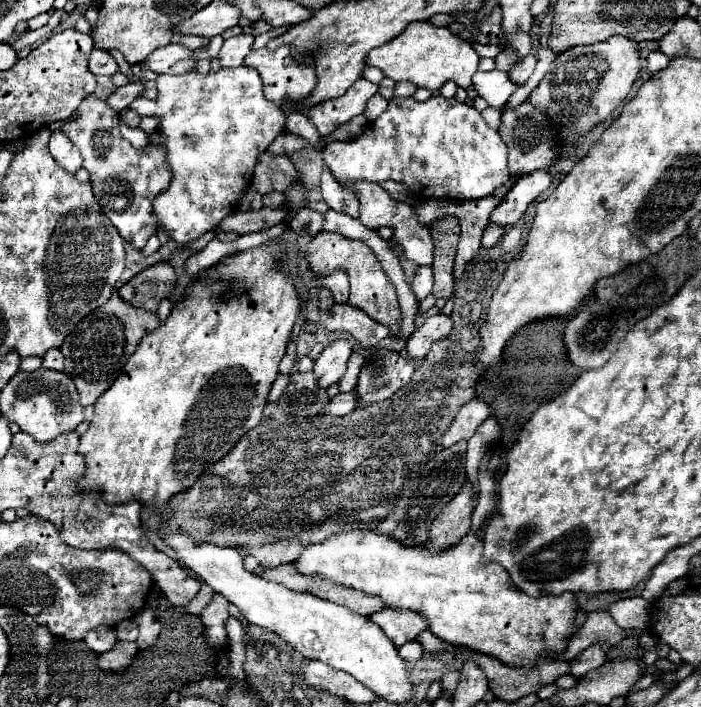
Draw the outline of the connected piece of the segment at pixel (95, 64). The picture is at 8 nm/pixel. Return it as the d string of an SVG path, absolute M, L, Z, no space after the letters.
M95 47L91 51L91 57L89 57L89 69L91 69L93 75L107 75L107 77L111 77L111 75L115 75L119 71L119 65L115 63L115 59L107 51Z

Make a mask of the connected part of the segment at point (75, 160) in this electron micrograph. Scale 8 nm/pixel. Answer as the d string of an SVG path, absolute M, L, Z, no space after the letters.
M56 131L51 135L49 153L69 173L75 173L77 169L81 169L81 153L79 153L79 149L61 131Z

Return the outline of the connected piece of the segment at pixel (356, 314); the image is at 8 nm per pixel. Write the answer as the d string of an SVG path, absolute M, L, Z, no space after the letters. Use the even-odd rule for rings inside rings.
M331 305L321 313L321 325L327 331L351 333L361 347L377 347L381 339L389 337L389 329L385 325L373 321L369 315L351 305Z

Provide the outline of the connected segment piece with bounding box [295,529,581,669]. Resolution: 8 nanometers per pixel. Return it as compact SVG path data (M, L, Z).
M351 529L331 535L319 545L305 547L305 551L295 561L295 567L299 573L317 575L345 587L359 589L367 595L377 595L391 609L411 609L429 621L429 629L439 639L469 647L477 653L485 653L511 667L529 669L539 659L545 659L547 653L561 655L567 649L569 639L577 633L575 619L581 605L575 601L575 595L563 593L543 595L539 599L529 597L513 585L511 577L501 565L481 565L481 553L483 541L473 533L465 535L461 543L443 553L431 553L427 545L421 545L419 549L407 549L397 541L391 541L391 537L371 533L371 529Z

